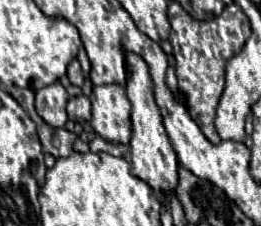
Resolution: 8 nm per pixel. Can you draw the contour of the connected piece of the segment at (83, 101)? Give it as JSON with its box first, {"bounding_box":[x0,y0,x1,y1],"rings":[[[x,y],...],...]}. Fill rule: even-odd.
{"bounding_box":[67,96,91,122],"rings":[[[75,96],[69,100],[69,106],[67,106],[67,114],[73,122],[87,122],[91,120],[91,102],[87,96]]]}

